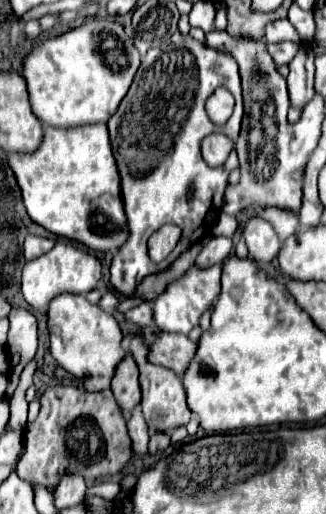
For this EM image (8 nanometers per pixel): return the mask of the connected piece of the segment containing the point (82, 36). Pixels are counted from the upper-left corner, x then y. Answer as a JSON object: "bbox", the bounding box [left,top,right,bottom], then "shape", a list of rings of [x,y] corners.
{"bbox":[22,20,140,128],"shape":[[[90,20],[62,36],[42,40],[22,60],[32,112],[44,126],[72,128],[108,122],[126,96],[140,66],[140,54],[116,20]]]}

